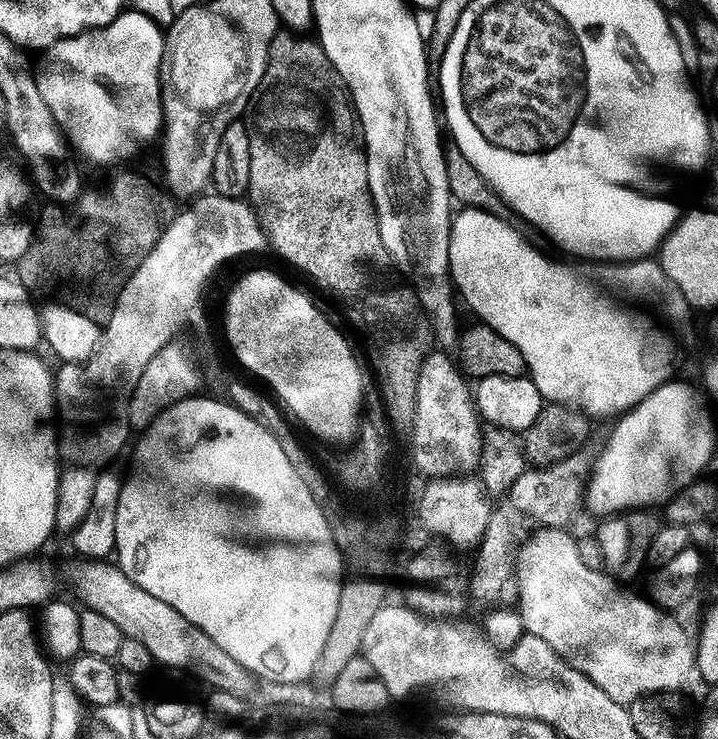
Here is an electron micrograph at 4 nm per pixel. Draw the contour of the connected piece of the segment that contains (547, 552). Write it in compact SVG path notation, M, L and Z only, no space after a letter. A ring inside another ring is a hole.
M540 528L537 536L529 535L527 539L521 543L514 557L514 571L516 574L516 596L520 604L518 611L524 623L525 633L529 636L537 636L542 638L542 642L546 642L556 653L563 659L567 660L582 674L586 674L593 680L602 690L606 690L606 694L610 694L610 698L614 698L614 702L625 706L631 705L632 701L637 700L640 696L650 696L653 692L674 692L683 689L683 684L687 682L696 672L696 649L694 647L693 637L688 637L688 632L675 620L675 615L669 614L665 609L652 603L651 599L639 596L636 592L627 592L623 583L617 582L607 571L590 569L582 562L579 554L579 546L577 537L571 536L571 531L562 528Z

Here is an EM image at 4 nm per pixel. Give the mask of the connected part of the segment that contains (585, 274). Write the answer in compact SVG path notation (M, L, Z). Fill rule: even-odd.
M464 208L457 211L452 218L452 233L450 234L450 266L452 282L459 299L468 303L470 311L476 315L475 319L482 324L488 324L506 342L514 342L518 350L522 350L522 358L527 375L538 386L541 396L545 401L562 403L569 408L576 408L585 416L597 418L597 416L619 417L621 414L634 407L642 398L649 396L658 386L669 383L676 372L676 359L680 356L680 347L688 340L688 315L690 309L688 303L682 298L682 294L668 281L666 274L661 270L655 259L645 258L631 262L572 262L576 264L559 264L548 256L543 256L532 244L524 241L524 236L516 228L508 225L505 218L495 216L493 213L484 213L474 208Z

